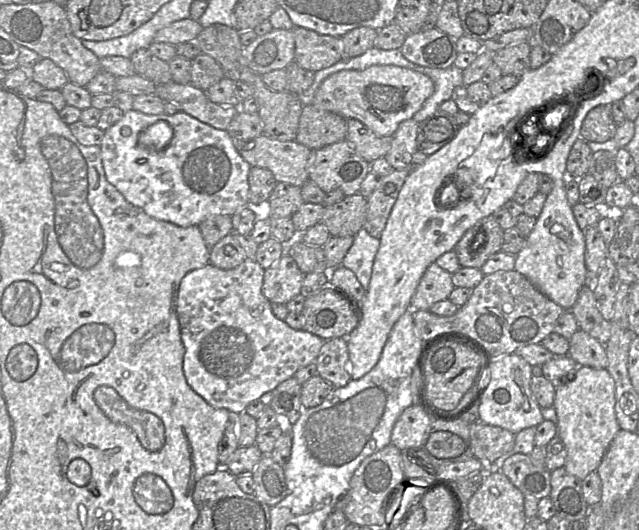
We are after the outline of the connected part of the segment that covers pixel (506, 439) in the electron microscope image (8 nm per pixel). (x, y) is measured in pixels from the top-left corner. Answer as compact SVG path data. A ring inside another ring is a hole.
M472 423L469 432L474 458L485 464L492 464L514 448L515 434L504 428Z

